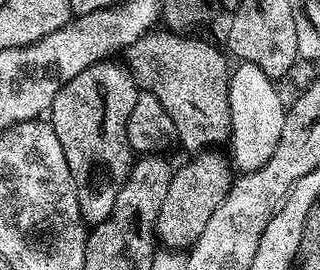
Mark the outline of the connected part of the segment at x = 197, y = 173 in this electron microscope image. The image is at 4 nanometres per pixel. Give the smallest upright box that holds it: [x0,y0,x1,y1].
[156,150,232,250]

